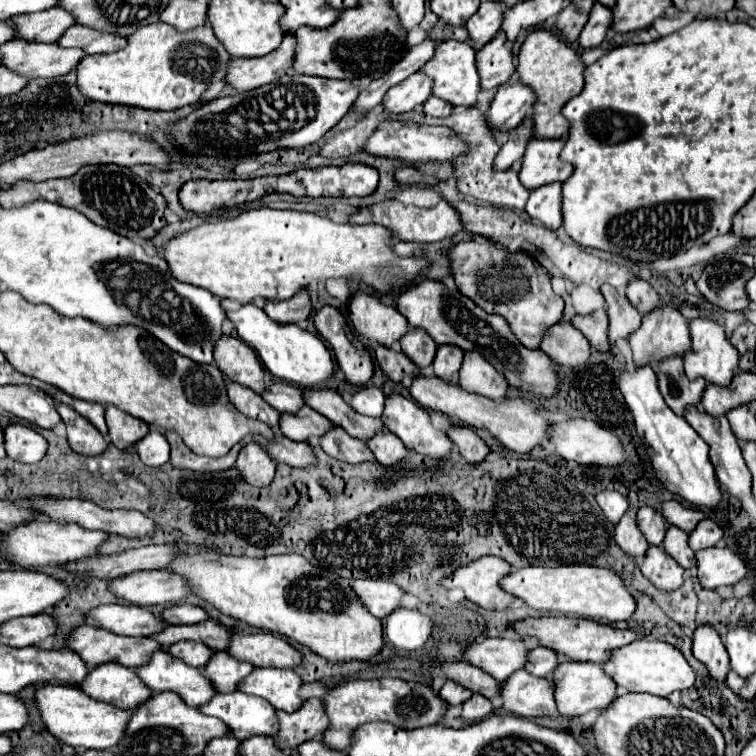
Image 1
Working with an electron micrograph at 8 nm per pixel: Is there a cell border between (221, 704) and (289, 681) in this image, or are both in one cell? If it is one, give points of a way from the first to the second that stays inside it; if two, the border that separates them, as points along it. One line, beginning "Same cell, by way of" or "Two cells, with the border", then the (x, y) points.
Two cells, with the border (237, 690), (245, 694), (264, 698), (276, 710)

